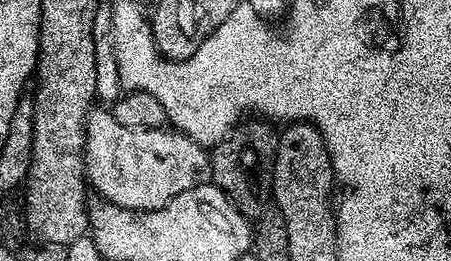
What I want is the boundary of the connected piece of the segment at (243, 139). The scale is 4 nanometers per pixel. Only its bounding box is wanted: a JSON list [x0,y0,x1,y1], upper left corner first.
[209,120,278,220]

